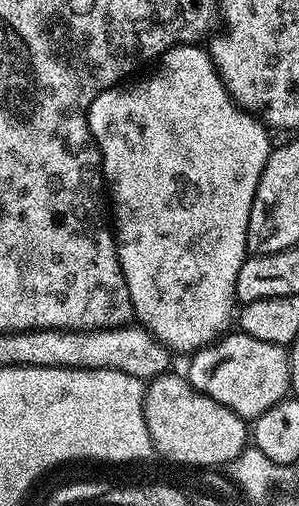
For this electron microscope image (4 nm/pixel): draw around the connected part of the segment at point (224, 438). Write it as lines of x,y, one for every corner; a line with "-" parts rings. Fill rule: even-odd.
174,372
160,374
159,377
152,379
145,387
143,421
153,430
155,448
166,450
172,458
186,458
195,460
205,468
221,468
227,462
238,457
247,447
247,422
231,412
223,404
211,400
206,394
198,394
194,386
189,383
188,377
181,378

